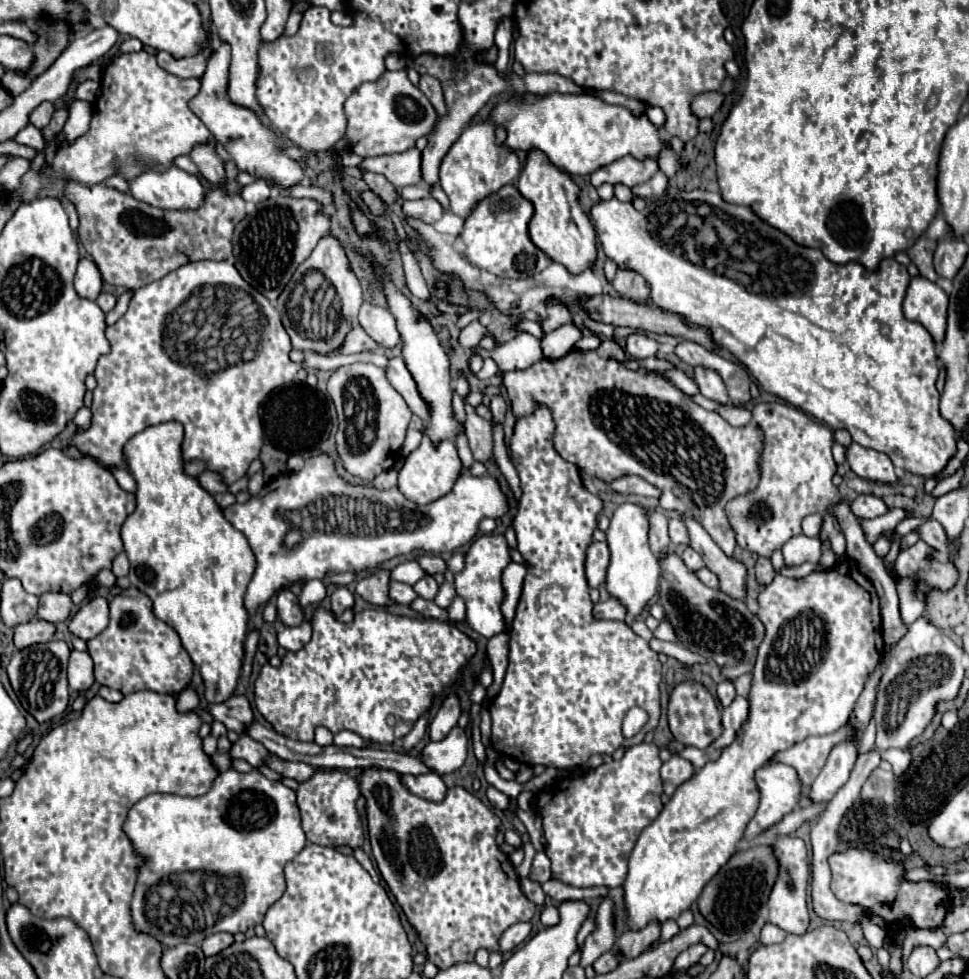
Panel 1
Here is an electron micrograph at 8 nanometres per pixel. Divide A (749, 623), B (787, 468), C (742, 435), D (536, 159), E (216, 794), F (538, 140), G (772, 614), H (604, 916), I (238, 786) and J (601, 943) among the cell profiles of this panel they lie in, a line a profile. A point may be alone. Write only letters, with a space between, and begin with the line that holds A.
A
B
C
D
E I
F
G
H J

